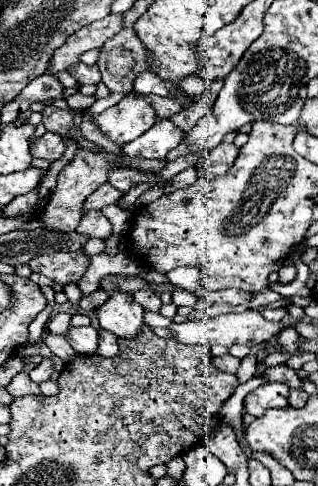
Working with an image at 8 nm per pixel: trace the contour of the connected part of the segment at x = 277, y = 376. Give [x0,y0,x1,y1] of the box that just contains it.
[262,365,302,389]

